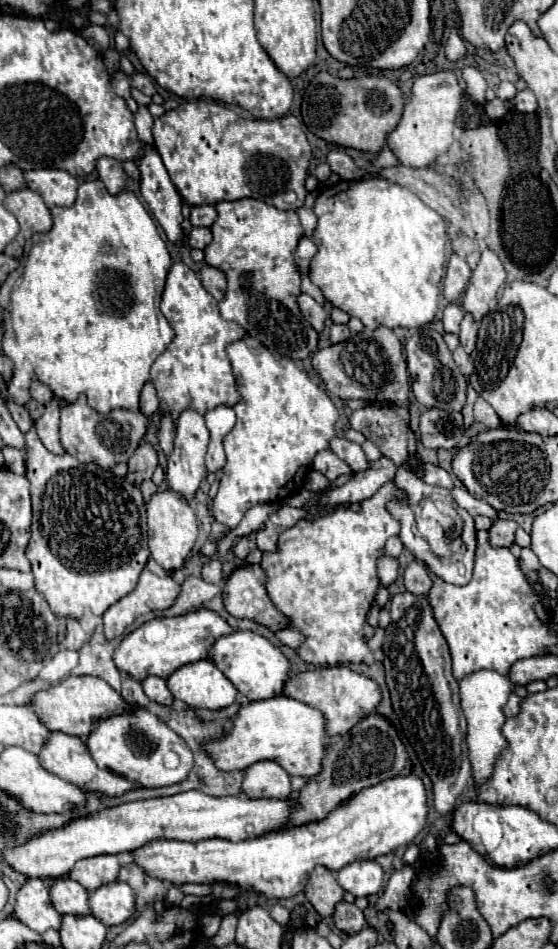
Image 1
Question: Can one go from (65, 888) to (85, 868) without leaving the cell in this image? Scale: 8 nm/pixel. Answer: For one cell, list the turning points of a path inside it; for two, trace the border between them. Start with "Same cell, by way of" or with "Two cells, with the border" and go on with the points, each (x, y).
Two cells, with the border (68, 876), (70, 877), (70, 879), (74, 879), (74, 881), (78, 881), (78, 883), (81, 883), (82, 887), (85, 887), (89, 892)

